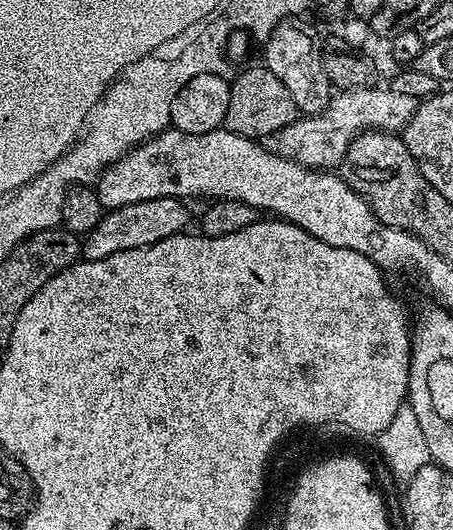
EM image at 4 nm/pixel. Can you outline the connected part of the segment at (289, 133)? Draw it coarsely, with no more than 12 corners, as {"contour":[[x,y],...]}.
{"contour":[[387,86],[333,94],[271,136],[304,167],[336,169],[357,135],[402,132],[418,101]]}

